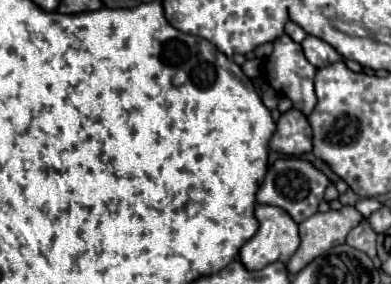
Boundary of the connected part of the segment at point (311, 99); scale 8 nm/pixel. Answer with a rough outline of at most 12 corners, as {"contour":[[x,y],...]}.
{"contour":[[289,35],[273,41],[265,77],[309,115],[317,69]]}

